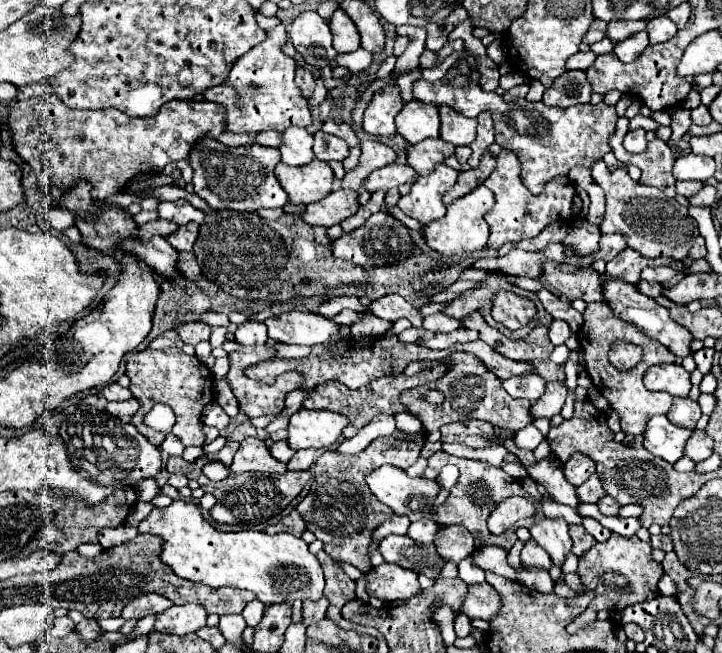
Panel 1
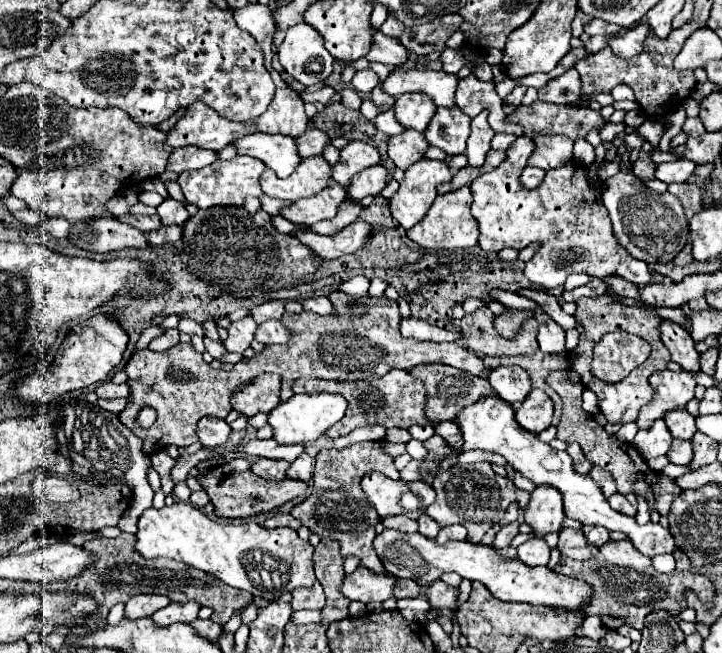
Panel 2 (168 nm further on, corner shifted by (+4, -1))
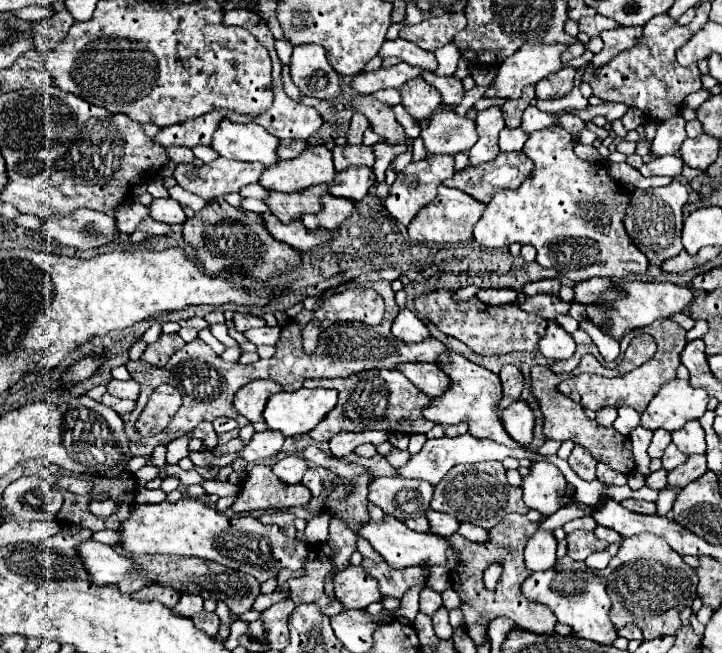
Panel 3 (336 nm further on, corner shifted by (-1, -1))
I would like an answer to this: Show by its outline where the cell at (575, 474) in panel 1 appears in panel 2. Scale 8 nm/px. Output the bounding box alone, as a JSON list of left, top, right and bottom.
[567,443,591,475]

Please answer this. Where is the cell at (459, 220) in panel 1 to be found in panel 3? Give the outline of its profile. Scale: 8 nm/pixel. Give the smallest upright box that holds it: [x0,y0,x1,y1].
[408,185,484,243]

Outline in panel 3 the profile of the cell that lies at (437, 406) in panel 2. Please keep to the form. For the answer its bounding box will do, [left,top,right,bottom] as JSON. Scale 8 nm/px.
[396,363,448,399]

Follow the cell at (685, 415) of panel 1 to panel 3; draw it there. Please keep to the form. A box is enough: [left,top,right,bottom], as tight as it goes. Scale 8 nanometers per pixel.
[672,419,706,455]

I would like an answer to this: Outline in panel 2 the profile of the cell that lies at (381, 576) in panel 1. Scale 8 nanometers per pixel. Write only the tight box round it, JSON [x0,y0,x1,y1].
[341,567,397,603]

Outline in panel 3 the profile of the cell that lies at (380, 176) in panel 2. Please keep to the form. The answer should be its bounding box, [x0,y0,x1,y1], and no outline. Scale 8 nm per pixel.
[328,165,374,201]

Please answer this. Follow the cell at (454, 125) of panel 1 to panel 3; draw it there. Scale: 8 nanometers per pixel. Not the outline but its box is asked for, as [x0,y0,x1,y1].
[420,111,476,155]

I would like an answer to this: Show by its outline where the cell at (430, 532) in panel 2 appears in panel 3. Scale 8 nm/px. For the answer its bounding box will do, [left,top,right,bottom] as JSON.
[426,511,460,537]

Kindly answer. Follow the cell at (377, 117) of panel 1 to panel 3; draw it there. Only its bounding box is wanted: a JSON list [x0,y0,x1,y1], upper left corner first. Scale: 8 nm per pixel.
[394,105,420,139]

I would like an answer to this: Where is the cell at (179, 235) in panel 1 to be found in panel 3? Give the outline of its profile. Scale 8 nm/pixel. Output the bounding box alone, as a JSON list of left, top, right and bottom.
[130,217,170,243]

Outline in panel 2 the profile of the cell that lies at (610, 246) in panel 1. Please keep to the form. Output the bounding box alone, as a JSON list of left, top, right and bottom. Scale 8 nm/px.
[469,137,653,289]

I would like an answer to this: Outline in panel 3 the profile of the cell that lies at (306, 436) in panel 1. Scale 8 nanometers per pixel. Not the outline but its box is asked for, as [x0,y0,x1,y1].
[264,389,338,437]

